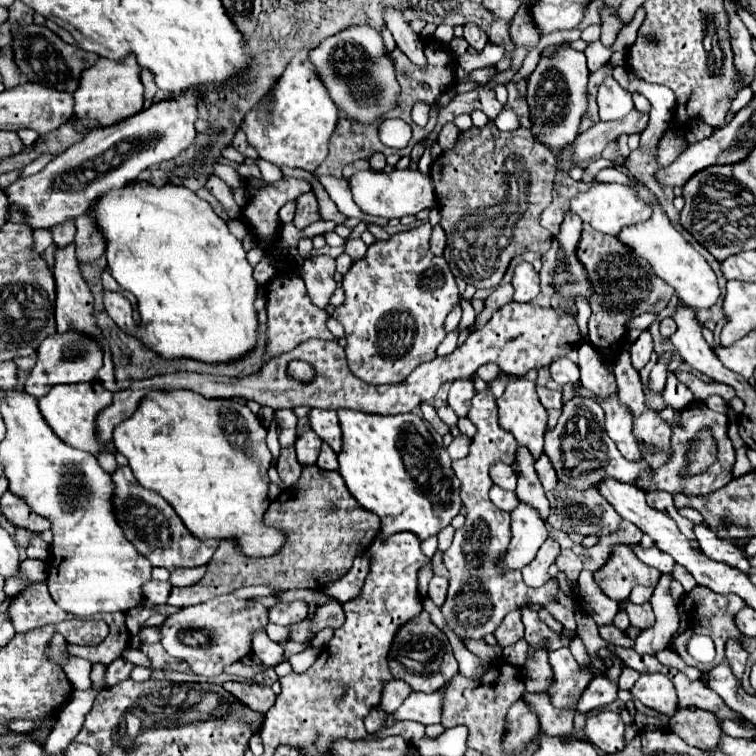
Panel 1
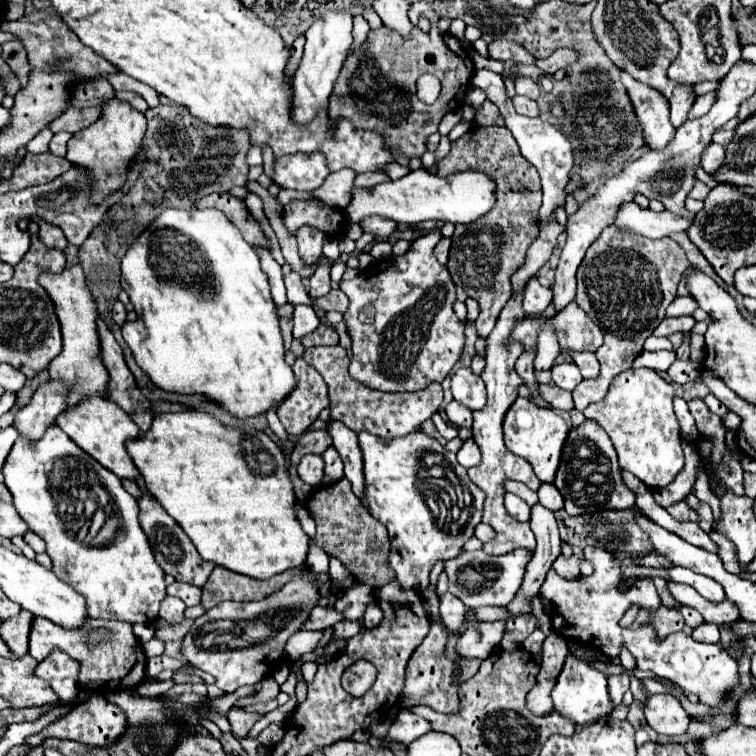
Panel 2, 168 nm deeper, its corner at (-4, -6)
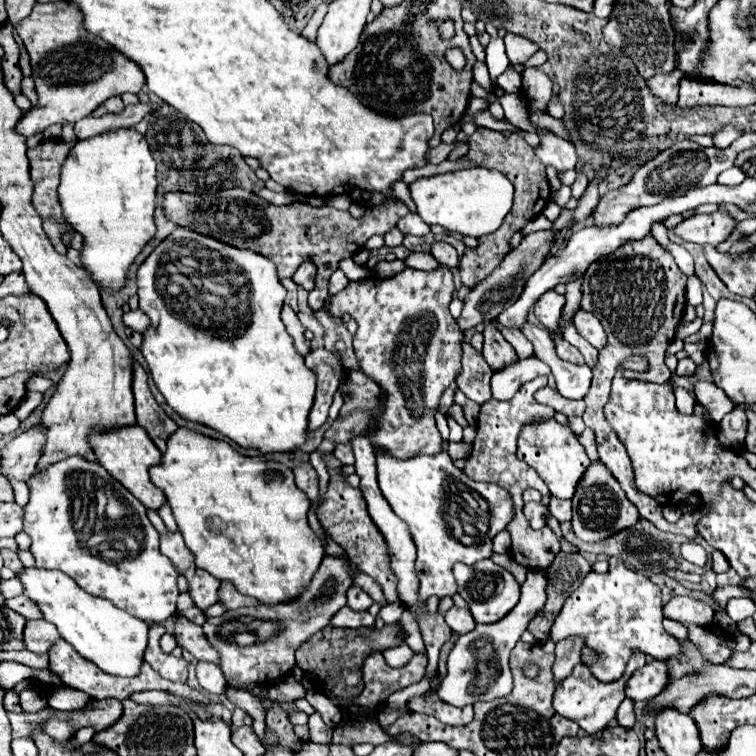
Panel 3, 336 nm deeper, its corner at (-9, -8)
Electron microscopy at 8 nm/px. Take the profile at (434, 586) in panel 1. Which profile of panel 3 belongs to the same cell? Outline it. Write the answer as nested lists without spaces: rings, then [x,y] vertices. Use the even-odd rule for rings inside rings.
[[[452,607],[450,611],[446,611],[446,623],[450,625],[450,629],[458,635],[464,635],[468,631],[472,631],[476,627],[472,615],[468,609],[458,609],[458,607]]]

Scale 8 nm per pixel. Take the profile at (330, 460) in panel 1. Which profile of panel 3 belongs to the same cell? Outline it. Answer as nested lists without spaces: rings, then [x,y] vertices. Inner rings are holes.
[[[340,443],[334,449],[334,455],[344,463],[344,465],[354,465],[354,455],[352,455],[352,443]]]

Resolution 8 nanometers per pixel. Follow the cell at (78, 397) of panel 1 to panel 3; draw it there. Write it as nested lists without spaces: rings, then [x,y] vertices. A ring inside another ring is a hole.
[[[122,427],[122,429],[114,429],[114,431],[94,431],[90,437],[92,449],[100,461],[100,465],[104,465],[104,469],[116,479],[120,481],[146,509],[158,511],[164,503],[166,503],[166,495],[150,481],[148,469],[158,465],[162,459],[162,453],[154,447],[152,439],[148,439],[148,433],[138,427]]]

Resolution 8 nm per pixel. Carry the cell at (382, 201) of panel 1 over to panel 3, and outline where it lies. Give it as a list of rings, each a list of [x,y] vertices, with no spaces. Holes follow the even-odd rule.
[[[474,167],[454,171],[446,175],[422,177],[410,185],[412,199],[418,207],[418,215],[428,225],[440,225],[450,233],[482,237],[496,231],[508,215],[514,199],[514,185],[494,169]]]

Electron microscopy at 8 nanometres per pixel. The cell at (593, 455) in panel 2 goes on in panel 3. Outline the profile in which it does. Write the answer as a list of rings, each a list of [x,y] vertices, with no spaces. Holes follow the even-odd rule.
[[[602,461],[588,467],[586,475],[582,477],[572,497],[572,507],[574,507],[572,527],[576,537],[582,541],[604,541],[608,539],[608,535],[628,529],[638,521],[636,507],[626,499],[622,487],[616,483],[614,475],[604,467]]]

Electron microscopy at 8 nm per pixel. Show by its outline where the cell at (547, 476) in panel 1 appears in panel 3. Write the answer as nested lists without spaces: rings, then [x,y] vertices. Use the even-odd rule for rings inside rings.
[[[552,497],[548,507],[550,507],[550,513],[552,513],[560,523],[572,519],[572,503],[570,503],[570,501],[564,501],[564,499],[556,499],[556,497]]]

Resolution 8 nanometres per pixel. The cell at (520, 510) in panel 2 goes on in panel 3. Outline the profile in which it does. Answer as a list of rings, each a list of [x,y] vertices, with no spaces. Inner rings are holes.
[[[526,503],[524,505],[524,515],[526,515],[532,529],[540,529],[540,527],[546,525],[546,519],[548,519],[550,511],[544,503]]]

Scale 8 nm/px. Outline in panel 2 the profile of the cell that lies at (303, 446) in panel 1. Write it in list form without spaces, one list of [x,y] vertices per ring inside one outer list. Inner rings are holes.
[[[307,455],[307,457],[303,457],[301,459],[301,463],[297,465],[297,473],[299,473],[299,477],[307,483],[307,485],[311,485],[311,487],[315,487],[317,483],[321,483],[323,481],[323,459],[321,459],[321,455]]]

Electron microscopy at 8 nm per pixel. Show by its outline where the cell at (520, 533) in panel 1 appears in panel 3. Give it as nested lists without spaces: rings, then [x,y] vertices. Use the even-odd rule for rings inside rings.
[[[480,561],[472,567],[458,563],[454,567],[454,575],[456,575],[456,581],[458,581],[458,593],[468,603],[470,613],[472,613],[476,623],[488,625],[488,623],[500,621],[504,615],[508,615],[512,611],[512,607],[520,599],[520,585],[516,583],[514,575],[508,573],[506,569],[502,569],[500,565],[492,563],[492,561]]]

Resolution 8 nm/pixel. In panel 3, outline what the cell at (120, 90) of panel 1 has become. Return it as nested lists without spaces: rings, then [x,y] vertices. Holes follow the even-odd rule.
[[[116,129],[92,139],[78,141],[62,165],[58,201],[62,207],[62,217],[72,225],[74,231],[84,237],[80,251],[84,271],[90,273],[90,279],[98,285],[98,289],[106,293],[120,291],[126,285],[130,265],[136,261],[144,245],[156,235],[156,163],[144,137],[134,129]]]

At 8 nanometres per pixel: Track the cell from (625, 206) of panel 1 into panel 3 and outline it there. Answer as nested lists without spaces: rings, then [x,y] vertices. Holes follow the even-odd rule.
[[[714,211],[708,215],[694,215],[684,219],[674,233],[684,241],[692,241],[698,245],[720,245],[734,231],[736,221],[728,211]]]

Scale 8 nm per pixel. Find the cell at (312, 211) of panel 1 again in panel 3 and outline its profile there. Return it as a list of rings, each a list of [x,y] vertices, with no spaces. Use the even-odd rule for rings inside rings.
[[[302,263],[300,269],[294,273],[294,283],[304,287],[306,291],[312,291],[314,287],[314,277],[316,277],[316,267],[312,263]]]

